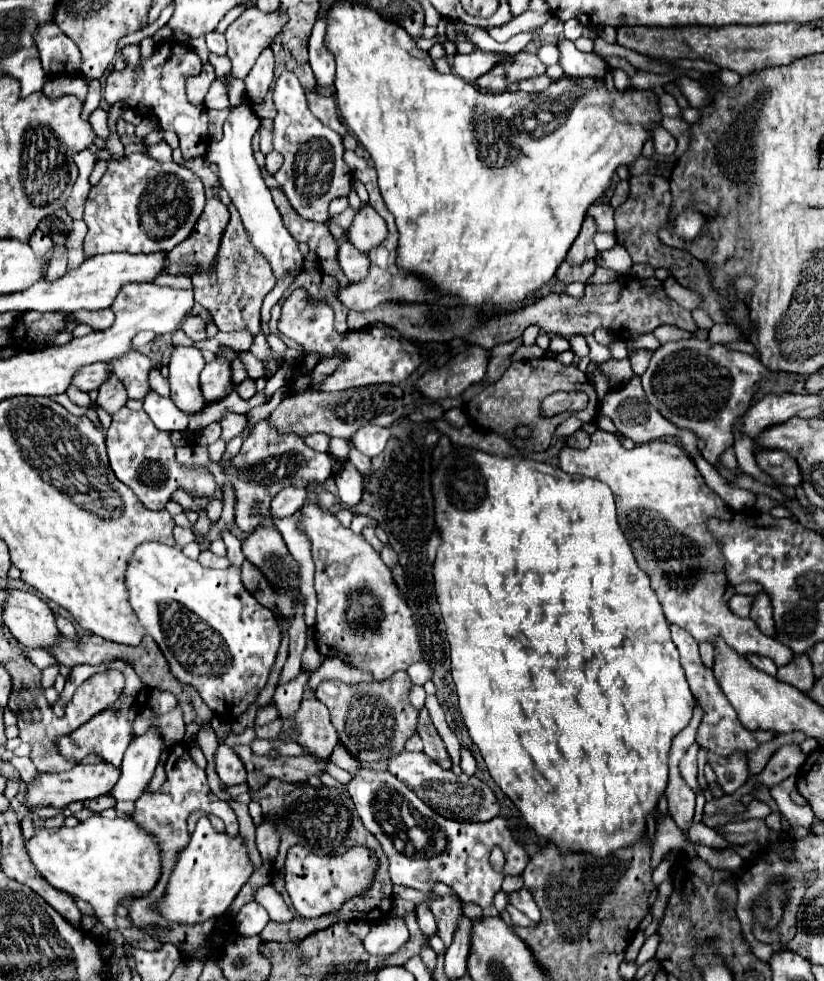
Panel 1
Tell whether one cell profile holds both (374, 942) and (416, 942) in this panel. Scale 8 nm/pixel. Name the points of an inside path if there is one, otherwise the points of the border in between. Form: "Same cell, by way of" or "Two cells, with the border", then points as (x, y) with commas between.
Two cells, with the border (379, 959), (398, 952), (399, 948), (402, 948), (409, 941), (410, 932), (402, 917)

